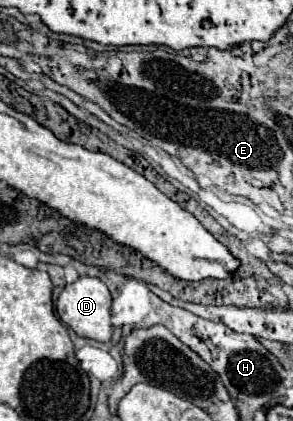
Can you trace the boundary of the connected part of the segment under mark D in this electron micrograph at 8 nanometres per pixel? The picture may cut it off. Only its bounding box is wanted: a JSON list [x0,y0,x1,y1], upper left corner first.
[57,277,113,343]

